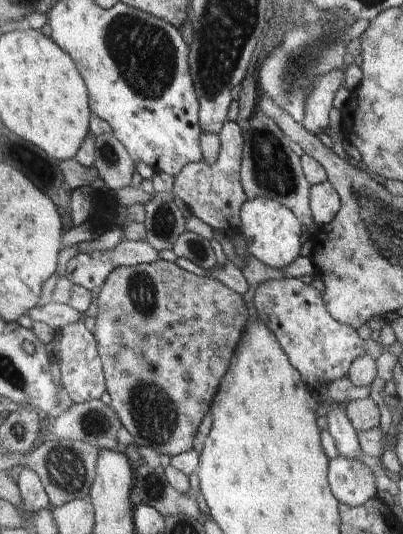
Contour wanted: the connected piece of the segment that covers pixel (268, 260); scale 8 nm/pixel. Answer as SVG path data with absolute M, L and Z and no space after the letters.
M256 197L254 200L247 200L241 206L240 218L240 233L246 240L249 252L266 266L282 270L300 256L303 243L300 234L303 226L294 213L283 204L264 197Z

